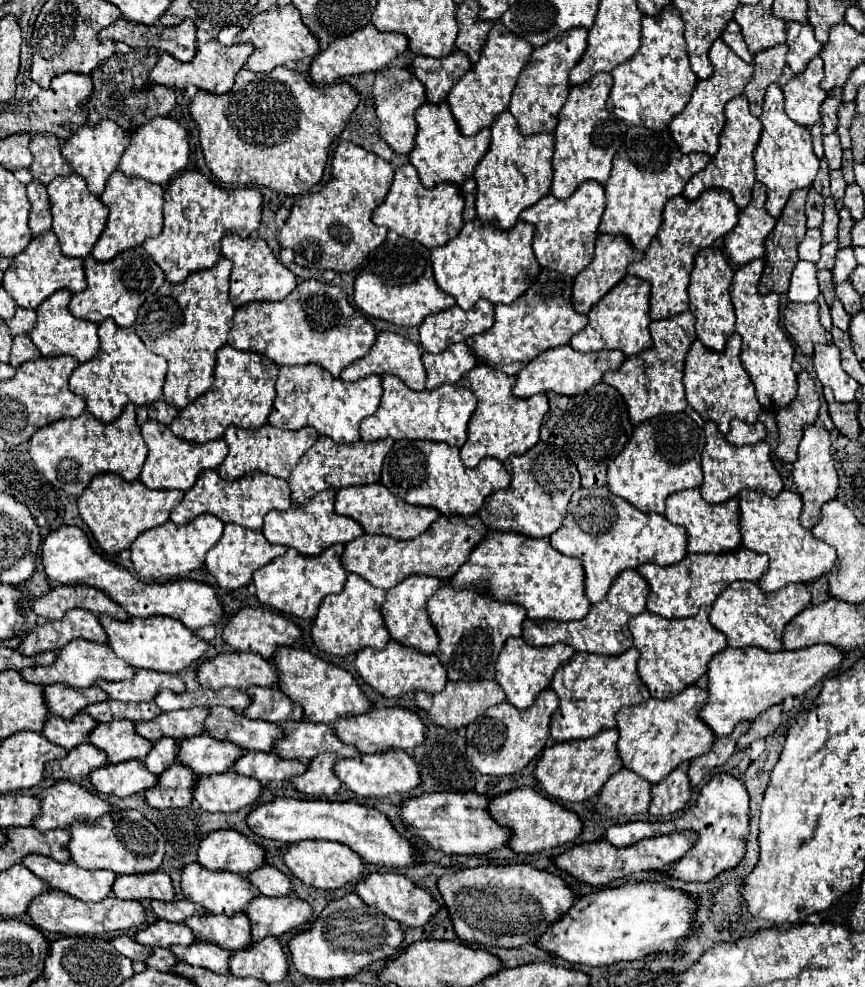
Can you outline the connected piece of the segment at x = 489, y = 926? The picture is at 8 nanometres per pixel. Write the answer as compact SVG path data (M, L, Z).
M531 864L479 866L445 874L439 878L439 892L443 894L457 936L467 944L485 948L533 944L575 904L575 892L561 876L537 870Z

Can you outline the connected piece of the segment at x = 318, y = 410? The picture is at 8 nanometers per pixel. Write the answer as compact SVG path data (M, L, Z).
M319 364L283 366L275 384L277 396L269 424L285 430L299 430L303 426L313 426L319 434L333 438L335 442L355 442L359 440L359 424L363 418L371 416L381 400L381 376L365 376L355 382L345 382L331 376Z

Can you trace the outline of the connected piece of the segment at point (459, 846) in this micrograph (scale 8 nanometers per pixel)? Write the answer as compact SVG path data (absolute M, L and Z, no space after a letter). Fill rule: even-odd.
M441 792L423 794L403 802L401 820L417 830L429 846L447 854L487 854L509 844L511 830L497 824L489 814L489 802L493 798L477 792Z

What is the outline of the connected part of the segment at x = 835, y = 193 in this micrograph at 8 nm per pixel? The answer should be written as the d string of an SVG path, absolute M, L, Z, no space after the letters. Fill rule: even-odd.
M835 170L831 172L831 196L835 198L835 206L837 210L843 208L843 194L845 194L845 180L843 180L843 172L841 170Z

